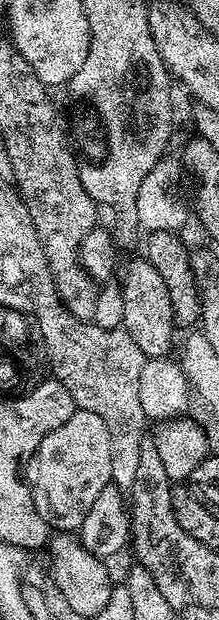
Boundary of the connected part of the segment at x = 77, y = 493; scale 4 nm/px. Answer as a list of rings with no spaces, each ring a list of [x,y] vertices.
[[[76,409],[73,417],[50,431],[26,460],[25,482],[48,528],[59,533],[78,532],[85,513],[101,497],[101,489],[111,483],[111,442],[105,421],[97,413]]]

